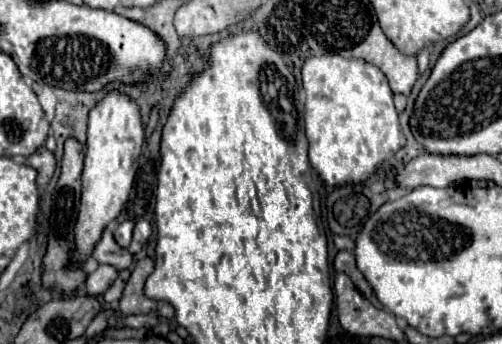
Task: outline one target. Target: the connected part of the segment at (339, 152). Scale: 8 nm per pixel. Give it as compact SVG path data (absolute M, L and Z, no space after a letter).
M340 55L310 57L302 67L302 85L306 89L306 137L308 137L308 159L312 169L330 187L342 187L348 183L364 183L368 177L376 175L380 165L406 145L398 113L394 109L392 91L388 87L386 75L362 61L344 59Z

